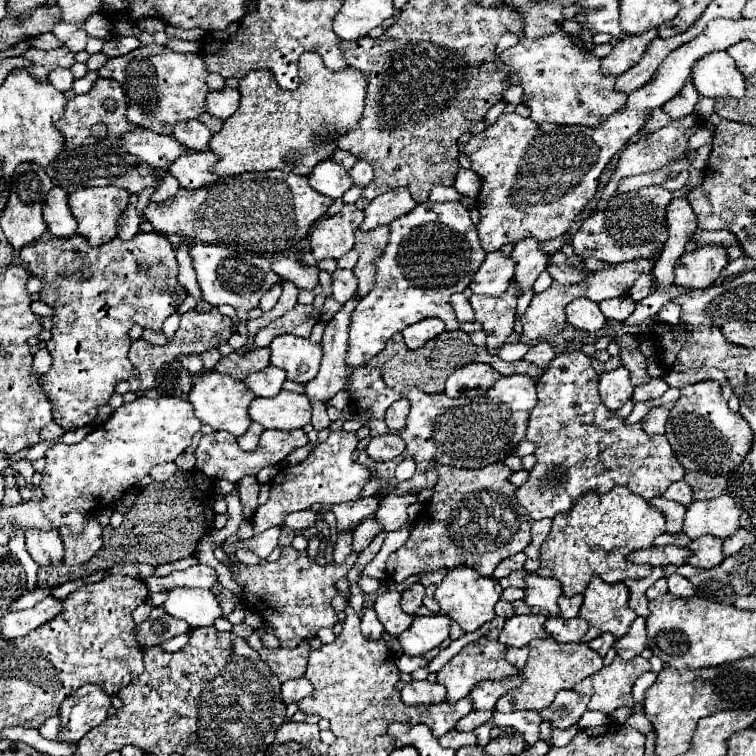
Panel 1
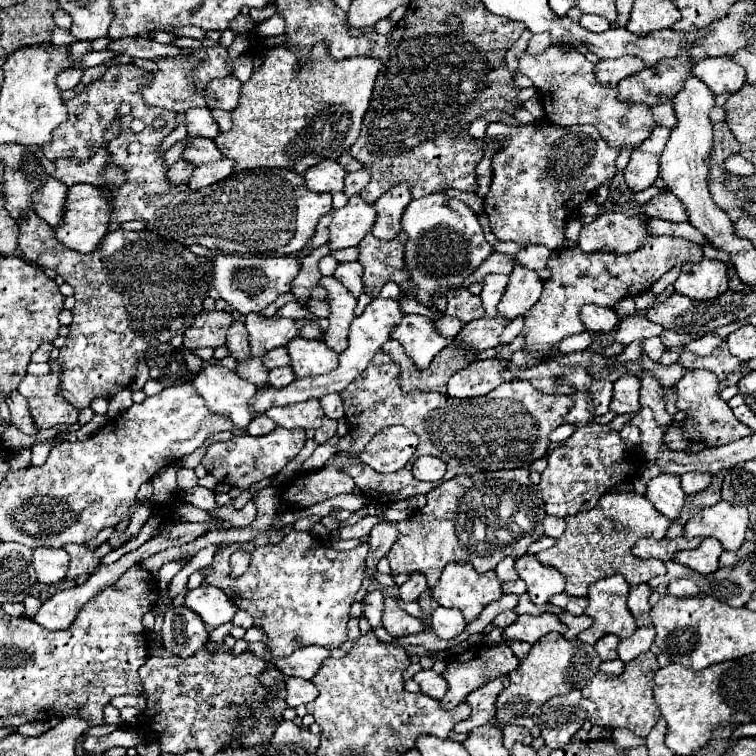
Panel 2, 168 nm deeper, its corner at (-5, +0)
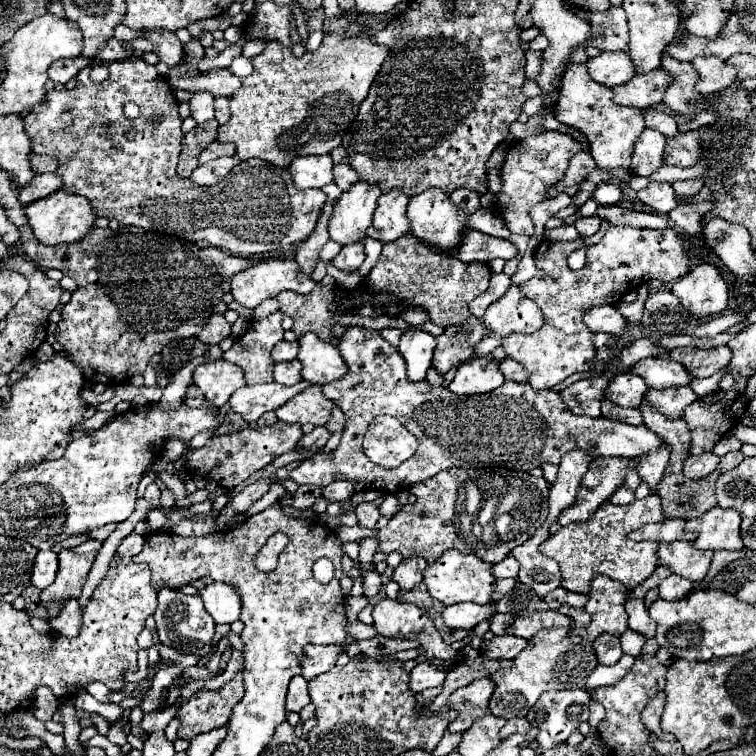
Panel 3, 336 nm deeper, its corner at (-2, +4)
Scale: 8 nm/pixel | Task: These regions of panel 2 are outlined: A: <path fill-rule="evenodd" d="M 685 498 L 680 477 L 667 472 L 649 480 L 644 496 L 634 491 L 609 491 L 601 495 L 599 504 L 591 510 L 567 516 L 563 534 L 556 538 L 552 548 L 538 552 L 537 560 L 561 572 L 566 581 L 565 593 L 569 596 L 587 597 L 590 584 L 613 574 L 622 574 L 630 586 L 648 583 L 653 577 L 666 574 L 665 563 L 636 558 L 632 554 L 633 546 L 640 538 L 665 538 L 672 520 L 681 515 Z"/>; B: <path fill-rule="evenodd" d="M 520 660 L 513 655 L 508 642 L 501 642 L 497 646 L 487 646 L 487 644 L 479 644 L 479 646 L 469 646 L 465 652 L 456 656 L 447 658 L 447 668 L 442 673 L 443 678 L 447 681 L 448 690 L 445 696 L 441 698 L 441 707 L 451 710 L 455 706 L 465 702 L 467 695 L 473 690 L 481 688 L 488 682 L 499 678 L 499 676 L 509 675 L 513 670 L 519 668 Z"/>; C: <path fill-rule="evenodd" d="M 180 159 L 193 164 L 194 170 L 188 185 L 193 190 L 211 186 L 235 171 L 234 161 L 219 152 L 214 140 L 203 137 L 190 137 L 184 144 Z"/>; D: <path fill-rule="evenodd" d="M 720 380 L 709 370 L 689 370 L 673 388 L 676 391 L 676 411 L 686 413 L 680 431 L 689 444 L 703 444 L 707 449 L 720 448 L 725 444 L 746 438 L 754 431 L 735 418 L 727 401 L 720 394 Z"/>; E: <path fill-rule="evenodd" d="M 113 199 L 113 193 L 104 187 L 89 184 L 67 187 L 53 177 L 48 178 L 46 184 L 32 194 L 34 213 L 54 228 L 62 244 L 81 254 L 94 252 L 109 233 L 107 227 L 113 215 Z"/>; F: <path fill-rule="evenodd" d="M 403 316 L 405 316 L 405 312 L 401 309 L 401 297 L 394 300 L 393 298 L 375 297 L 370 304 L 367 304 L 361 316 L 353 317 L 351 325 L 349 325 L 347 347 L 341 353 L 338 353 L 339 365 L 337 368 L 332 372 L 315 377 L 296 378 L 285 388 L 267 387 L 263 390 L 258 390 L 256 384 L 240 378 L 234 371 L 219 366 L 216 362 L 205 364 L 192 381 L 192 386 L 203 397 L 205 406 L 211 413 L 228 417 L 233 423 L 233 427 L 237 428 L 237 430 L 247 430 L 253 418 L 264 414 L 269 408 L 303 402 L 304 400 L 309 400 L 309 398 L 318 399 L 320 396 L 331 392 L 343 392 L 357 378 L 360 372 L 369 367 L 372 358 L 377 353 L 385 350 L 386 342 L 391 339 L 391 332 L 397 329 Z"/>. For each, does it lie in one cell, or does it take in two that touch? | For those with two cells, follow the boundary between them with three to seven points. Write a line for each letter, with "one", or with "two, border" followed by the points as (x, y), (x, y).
A: two, border (645, 495), (644, 497), (660, 513), (671, 520)
B: one
C: two, border (223, 158), (197, 164), (194, 167)
D: one
E: two, border (68, 187), (64, 201), (63, 220), (54, 229)
F: two, border (258, 390), (249, 401), (249, 406), (254, 416)

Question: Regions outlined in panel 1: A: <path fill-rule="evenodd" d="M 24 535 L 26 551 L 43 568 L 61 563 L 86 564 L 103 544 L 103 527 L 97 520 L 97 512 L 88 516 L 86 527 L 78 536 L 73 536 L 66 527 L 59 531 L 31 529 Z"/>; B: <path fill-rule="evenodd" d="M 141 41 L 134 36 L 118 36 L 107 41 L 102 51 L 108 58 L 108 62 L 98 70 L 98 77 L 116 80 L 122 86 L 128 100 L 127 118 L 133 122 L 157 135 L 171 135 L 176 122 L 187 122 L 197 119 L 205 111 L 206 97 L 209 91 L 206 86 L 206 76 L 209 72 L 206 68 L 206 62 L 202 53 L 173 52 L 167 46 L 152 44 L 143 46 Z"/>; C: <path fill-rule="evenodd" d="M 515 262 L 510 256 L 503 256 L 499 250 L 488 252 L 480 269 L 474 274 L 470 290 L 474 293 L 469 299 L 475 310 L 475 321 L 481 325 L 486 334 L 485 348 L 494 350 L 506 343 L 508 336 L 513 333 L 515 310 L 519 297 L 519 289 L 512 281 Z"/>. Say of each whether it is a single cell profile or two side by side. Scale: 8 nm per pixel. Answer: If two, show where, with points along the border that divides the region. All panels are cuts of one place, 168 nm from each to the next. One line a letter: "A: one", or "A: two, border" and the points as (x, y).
A: two, border (59, 531), (58, 535), (63, 550), (63, 562)
B: two, border (142, 45), (123, 55), (108, 59)
C: two, border (511, 280), (509, 286), (500, 295), (473, 295)

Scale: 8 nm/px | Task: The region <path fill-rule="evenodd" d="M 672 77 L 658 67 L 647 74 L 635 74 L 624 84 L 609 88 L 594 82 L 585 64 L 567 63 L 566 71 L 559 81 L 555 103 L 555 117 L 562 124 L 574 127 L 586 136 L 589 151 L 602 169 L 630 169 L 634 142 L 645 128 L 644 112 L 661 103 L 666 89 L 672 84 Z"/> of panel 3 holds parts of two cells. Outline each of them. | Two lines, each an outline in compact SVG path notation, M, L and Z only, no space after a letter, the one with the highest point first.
M567 63L566 71L559 81L555 103L555 117L562 124L574 127L586 136L589 151L602 169L630 169L634 142L645 128L644 111L633 106L621 106L613 102L613 90L594 82L585 64Z
M661 67L647 74L635 74L629 82L612 88L613 102L621 106L633 106L645 112L661 103L672 79Z

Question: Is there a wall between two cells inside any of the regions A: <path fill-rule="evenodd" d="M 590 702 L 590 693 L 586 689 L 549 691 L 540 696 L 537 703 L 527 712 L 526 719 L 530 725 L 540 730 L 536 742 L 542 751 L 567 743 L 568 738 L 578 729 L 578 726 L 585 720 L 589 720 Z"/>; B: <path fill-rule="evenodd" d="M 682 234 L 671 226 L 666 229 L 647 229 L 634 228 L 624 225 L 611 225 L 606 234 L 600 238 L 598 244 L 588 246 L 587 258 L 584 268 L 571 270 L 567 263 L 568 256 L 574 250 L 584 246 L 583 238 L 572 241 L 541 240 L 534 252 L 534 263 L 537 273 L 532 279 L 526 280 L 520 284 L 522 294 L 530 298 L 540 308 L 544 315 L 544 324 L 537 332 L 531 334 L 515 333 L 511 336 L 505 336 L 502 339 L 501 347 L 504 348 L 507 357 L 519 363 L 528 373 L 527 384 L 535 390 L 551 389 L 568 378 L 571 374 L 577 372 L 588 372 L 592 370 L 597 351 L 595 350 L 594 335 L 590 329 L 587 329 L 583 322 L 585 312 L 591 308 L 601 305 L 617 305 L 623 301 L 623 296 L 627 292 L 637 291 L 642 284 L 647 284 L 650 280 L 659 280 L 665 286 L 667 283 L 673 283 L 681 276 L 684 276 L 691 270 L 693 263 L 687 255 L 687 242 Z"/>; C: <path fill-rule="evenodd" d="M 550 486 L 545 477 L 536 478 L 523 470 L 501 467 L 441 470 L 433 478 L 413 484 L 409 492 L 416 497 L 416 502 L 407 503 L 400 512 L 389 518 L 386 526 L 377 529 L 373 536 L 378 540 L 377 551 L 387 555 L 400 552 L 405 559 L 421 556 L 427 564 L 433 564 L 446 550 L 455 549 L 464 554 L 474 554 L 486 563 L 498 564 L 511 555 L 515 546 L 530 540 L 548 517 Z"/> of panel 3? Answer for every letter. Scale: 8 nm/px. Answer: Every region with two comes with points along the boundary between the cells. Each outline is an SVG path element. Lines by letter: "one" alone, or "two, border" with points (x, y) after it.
A: one
B: one
C: one

